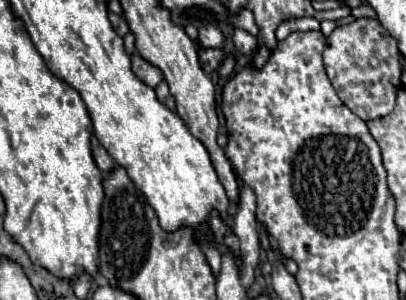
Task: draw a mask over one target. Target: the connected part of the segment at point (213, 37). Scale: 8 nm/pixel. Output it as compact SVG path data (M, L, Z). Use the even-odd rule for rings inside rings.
M205 25L199 29L199 43L201 43L201 47L221 47L223 33L215 25Z

